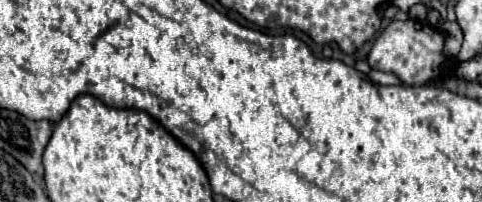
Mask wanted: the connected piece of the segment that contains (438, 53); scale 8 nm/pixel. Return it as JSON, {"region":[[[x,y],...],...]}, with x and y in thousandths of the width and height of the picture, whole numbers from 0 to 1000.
{"region":[[[813,104],[776,203],[776,233],[763,262],[763,322],[772,342],[784,351],[809,351],[817,371],[830,381],[830,401],[838,421],[880,421],[896,391],[905,391],[913,371],[913,342],[921,322],[921,302],[934,322],[934,342],[942,342],[942,292],[925,282],[917,262],[917,223],[921,223],[921,173],[905,144],[896,144],[888,114],[871,114],[871,104]]]}

